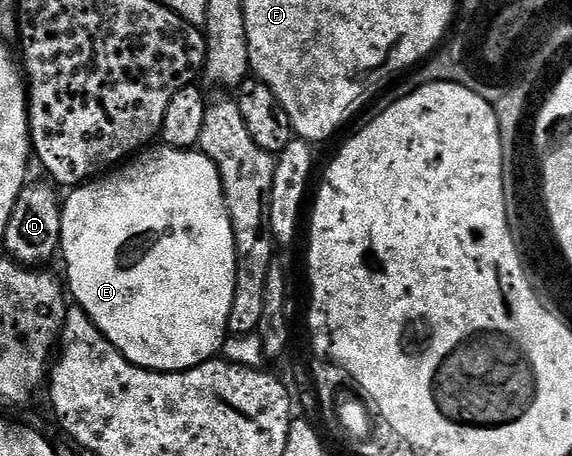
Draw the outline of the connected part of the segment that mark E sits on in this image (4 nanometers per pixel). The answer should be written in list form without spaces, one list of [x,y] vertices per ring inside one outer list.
[[[165,145],[155,147],[141,150],[139,154],[129,158],[123,165],[117,166],[111,173],[101,174],[67,192],[60,212],[62,233],[60,234],[59,254],[62,259],[64,255],[64,263],[68,266],[66,287],[71,298],[92,318],[100,332],[131,363],[145,367],[147,371],[189,371],[191,367],[197,367],[207,363],[209,359],[217,358],[221,354],[226,336],[229,334],[228,318],[234,301],[234,281],[236,280],[234,229],[230,225],[222,181],[214,161],[210,161],[210,157],[206,157],[199,149],[184,150]]]

